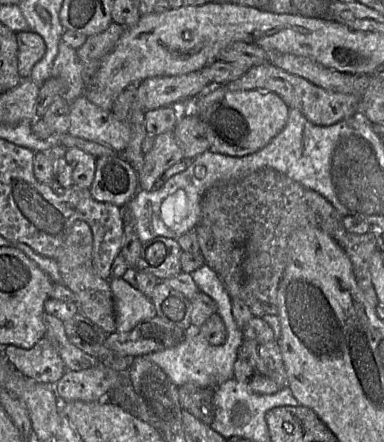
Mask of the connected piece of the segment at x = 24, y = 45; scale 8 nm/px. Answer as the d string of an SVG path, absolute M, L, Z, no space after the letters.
M32 31L17 32L18 74L23 78L30 77L33 66L44 56L46 46L43 38Z

